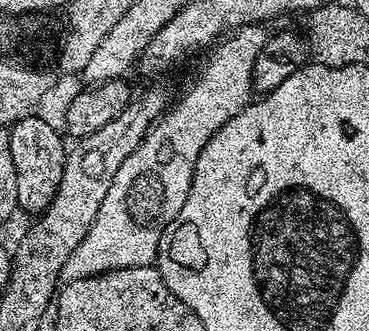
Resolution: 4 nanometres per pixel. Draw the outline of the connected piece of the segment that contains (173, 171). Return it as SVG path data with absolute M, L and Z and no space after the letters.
M249 24L217 43L216 53L205 66L204 73L185 90L184 97L177 104L175 101L153 124L138 150L118 166L118 174L114 174L110 182L110 191L102 201L98 218L94 218L86 238L78 242L78 250L68 259L67 271L72 272L75 279L123 268L139 270L155 261L166 226L174 222L178 210L182 210L182 202L186 202L186 194L190 194L198 154L202 154L206 142L210 142L219 128L226 126L230 118L254 99L254 62L269 38L264 30L257 24Z

